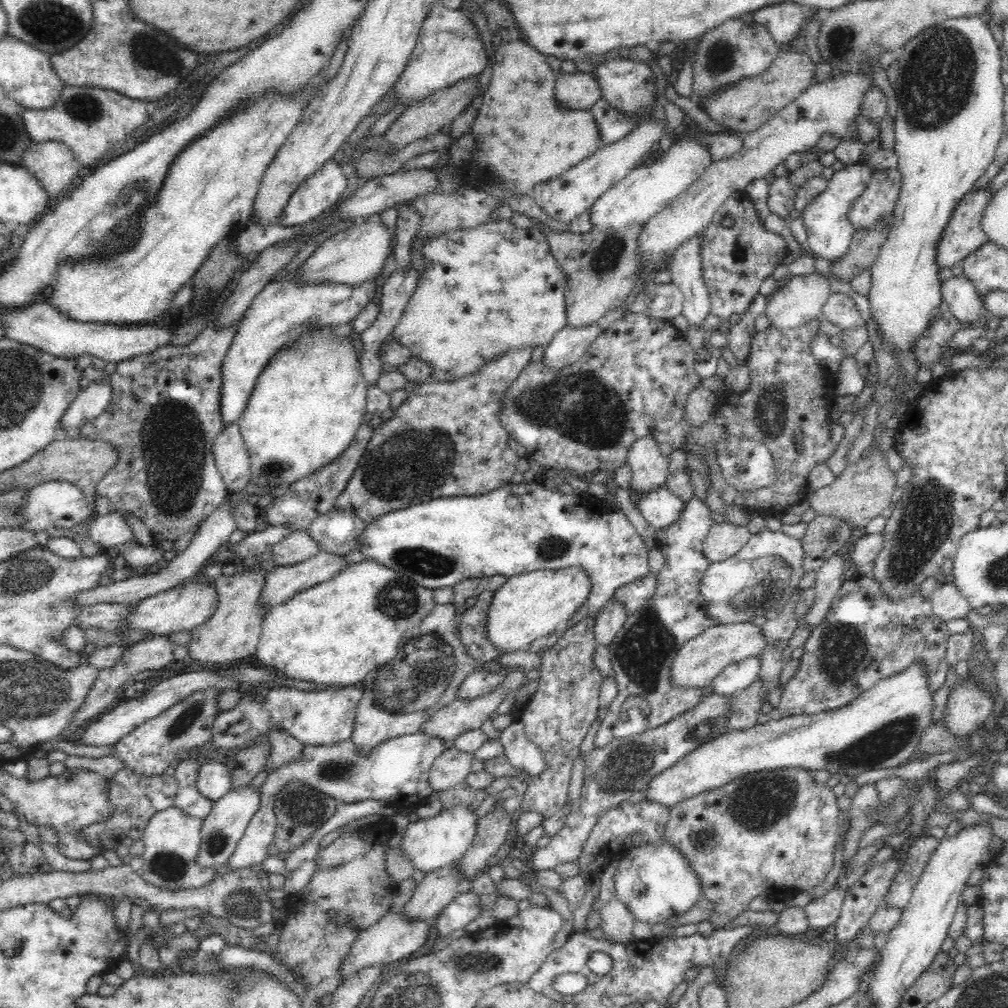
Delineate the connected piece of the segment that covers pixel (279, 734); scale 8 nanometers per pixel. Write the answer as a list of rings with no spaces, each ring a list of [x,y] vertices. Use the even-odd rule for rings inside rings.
[[[272,729],[266,740],[270,743],[270,754],[268,754],[262,770],[266,770],[267,774],[290,761],[298,760],[305,749],[298,739],[280,729]]]

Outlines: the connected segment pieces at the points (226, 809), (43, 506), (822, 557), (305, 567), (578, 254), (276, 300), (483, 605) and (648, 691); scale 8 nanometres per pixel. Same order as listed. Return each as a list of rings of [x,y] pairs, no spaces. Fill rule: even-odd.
[[[248,784],[238,790],[231,790],[228,794],[213,801],[210,814],[203,818],[200,830],[200,842],[198,842],[198,854],[196,854],[196,865],[202,869],[214,869],[232,856],[236,845],[242,835],[252,814],[258,810],[260,804],[260,789],[250,787]]]
[[[46,481],[28,490],[25,504],[19,509],[24,522],[22,526],[10,526],[10,529],[22,529],[34,534],[38,531],[47,531],[49,528],[73,529],[90,515],[85,495],[72,482]]]
[[[816,515],[808,523],[808,531],[801,541],[802,551],[804,551],[803,575],[818,571],[832,554],[836,554],[848,542],[852,528],[852,525],[836,517]]]
[[[322,551],[316,557],[296,565],[275,566],[264,579],[258,605],[268,612],[314,584],[333,578],[346,566],[347,563],[339,555]]]
[[[540,226],[549,240],[558,268],[565,274],[564,306],[566,327],[576,328],[597,323],[608,310],[614,312],[630,294],[640,272],[638,234],[643,226],[618,230],[590,230],[582,234],[557,232]]]
[[[292,271],[278,281],[270,281],[254,297],[248,310],[236,325],[236,334],[220,368],[220,418],[225,426],[234,424],[242,416],[246,403],[256,386],[258,374],[268,360],[302,332],[316,326],[350,326],[355,316],[374,298],[374,279],[350,287],[344,284],[318,283],[296,285]]]
[[[484,590],[476,602],[457,616],[456,635],[464,645],[466,653],[474,660],[488,663],[498,657],[498,648],[486,637],[486,612],[492,602],[494,591]]]
[[[696,495],[684,502],[684,510],[676,522],[668,524],[666,528],[656,529],[655,547],[664,554],[665,564],[656,575],[654,596],[649,598],[642,610],[624,620],[622,628],[607,646],[618,692],[596,731],[594,748],[602,748],[616,738],[616,728],[620,726],[620,706],[628,696],[670,700],[670,714],[648,716],[646,722],[650,724],[650,729],[693,710],[703,698],[702,688],[680,689],[670,681],[670,666],[681,646],[702,634],[706,628],[714,626],[714,621],[706,615],[704,597],[698,590],[698,583],[702,581],[702,576],[711,564],[703,553],[703,542],[713,525],[712,512],[707,502]]]

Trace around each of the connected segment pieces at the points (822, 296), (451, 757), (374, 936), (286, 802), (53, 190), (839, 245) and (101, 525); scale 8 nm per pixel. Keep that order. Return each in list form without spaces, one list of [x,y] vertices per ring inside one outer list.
[[[813,273],[806,276],[788,276],[777,289],[770,294],[764,314],[768,319],[768,326],[774,325],[778,331],[798,328],[822,316],[822,307],[832,293],[830,280],[822,273]]]
[[[454,747],[445,751],[433,762],[428,783],[432,790],[440,792],[464,782],[471,773],[472,753],[462,752]]]
[[[398,912],[384,915],[378,924],[370,926],[368,930],[362,930],[354,942],[350,953],[342,962],[341,968],[339,969],[341,984],[346,982],[348,978],[356,976],[358,972],[366,970],[366,968],[386,966],[392,962],[403,961],[409,958],[413,952],[425,944],[431,928],[434,928],[432,921],[413,922],[412,920],[405,920]]]
[[[288,783],[282,786],[277,793],[274,815],[276,815],[276,828],[272,838],[272,844],[281,852],[290,852],[300,846],[304,840],[308,840],[312,827],[320,826],[330,819],[336,812],[337,799],[320,792],[310,789],[304,783]]]
[[[58,141],[32,143],[25,151],[21,160],[24,168],[28,169],[46,190],[48,196],[60,196],[70,182],[78,174],[79,162],[74,158],[72,151]]]
[[[863,162],[846,165],[846,168],[834,171],[825,190],[810,200],[802,209],[800,218],[807,233],[805,244],[814,257],[821,257],[829,262],[834,262],[848,250],[855,234],[854,228],[847,217],[848,210],[852,206],[852,202],[864,192],[872,174],[871,168]]]
[[[110,512],[106,515],[96,516],[88,528],[88,535],[92,542],[98,543],[102,548],[134,542],[132,530],[122,519],[119,512]]]

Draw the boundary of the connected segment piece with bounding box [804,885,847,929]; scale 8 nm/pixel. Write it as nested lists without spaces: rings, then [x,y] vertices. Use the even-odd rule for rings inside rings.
[[[835,885],[827,894],[811,901],[808,906],[804,907],[804,911],[808,915],[808,925],[812,929],[825,929],[834,926],[839,920],[846,893],[846,890]]]

